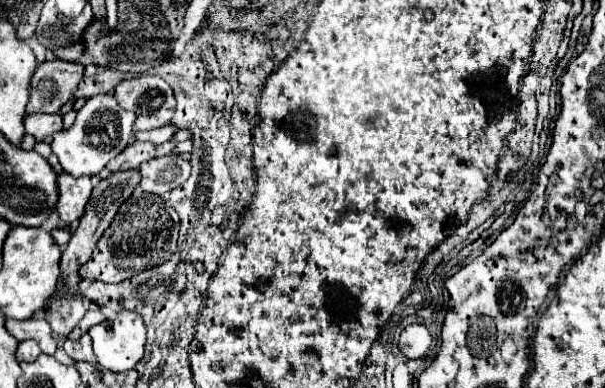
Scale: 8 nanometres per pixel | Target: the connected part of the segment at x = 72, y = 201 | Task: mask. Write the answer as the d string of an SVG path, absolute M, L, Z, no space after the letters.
M67 172L59 174L59 188L61 188L61 200L57 202L57 212L61 222L69 226L77 226L79 218L85 214L85 206L91 196L91 178L81 176L73 180Z

